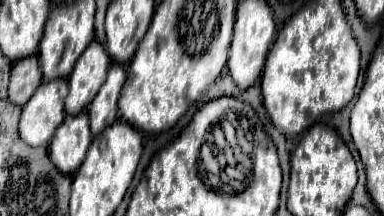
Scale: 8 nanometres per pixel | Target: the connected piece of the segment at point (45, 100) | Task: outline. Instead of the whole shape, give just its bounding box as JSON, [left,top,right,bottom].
[20,78,68,146]

